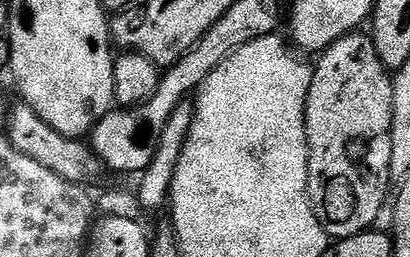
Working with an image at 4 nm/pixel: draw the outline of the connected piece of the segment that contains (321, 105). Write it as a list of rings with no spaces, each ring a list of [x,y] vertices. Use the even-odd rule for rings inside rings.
[[[360,31],[350,32],[348,36],[336,40],[330,48],[320,53],[318,64],[313,68],[311,90],[307,94],[305,107],[305,129],[307,130],[307,146],[309,147],[309,201],[315,210],[315,218],[319,218],[319,226],[323,226],[326,236],[334,241],[351,238],[351,234],[365,232],[378,223],[381,211],[385,208],[385,187],[391,181],[391,110],[393,109],[393,78],[390,69],[379,62],[379,54],[375,54],[372,35],[361,36]]]

